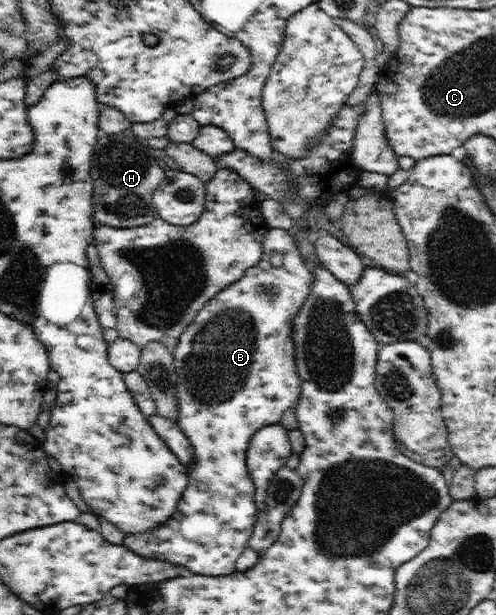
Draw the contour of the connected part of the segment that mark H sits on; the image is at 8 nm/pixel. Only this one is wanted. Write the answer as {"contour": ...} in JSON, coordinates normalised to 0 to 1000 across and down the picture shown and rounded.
{"contour":[[[248,215],[206,218],[198,224],[183,265],[183,288],[190,294],[185,322],[198,367],[280,369],[319,353],[306,317],[329,294],[331,272],[321,268],[308,237]]]}

